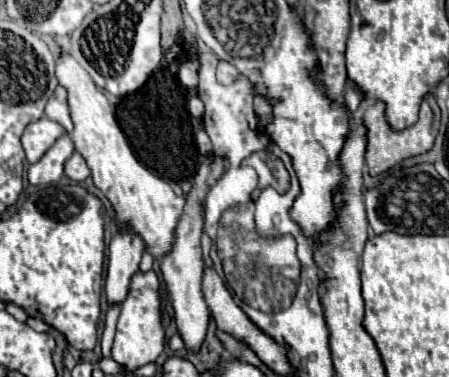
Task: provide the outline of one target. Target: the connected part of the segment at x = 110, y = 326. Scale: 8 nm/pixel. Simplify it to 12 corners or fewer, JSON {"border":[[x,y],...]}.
{"border":[[120,305],[107,311],[101,338],[103,357],[111,356]]}

